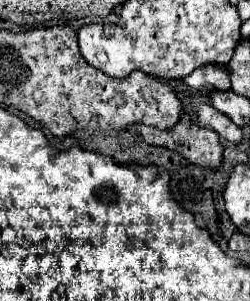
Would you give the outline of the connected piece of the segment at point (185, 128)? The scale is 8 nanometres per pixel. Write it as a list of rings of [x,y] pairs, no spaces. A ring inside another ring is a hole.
[[[180,120],[172,130],[156,130],[142,124],[136,124],[136,130],[148,144],[176,150],[198,166],[216,168],[222,160],[224,148],[220,144],[220,138],[218,134],[214,134],[214,130],[206,126],[194,126]]]

